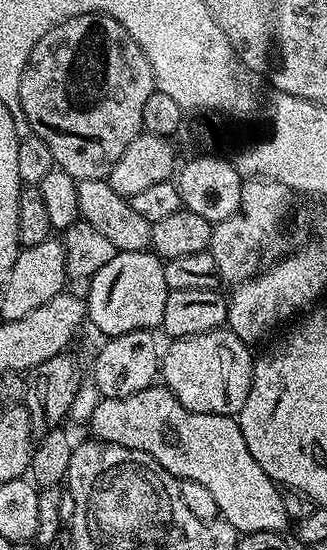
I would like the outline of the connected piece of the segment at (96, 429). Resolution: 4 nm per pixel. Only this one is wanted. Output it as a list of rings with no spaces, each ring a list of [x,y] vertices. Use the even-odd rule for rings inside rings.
[[[156,383],[145,391],[137,391],[137,395],[100,399],[97,411],[93,411],[91,416],[89,428],[91,428],[90,436],[94,440],[145,451],[153,459],[157,459],[157,463],[161,463],[161,467],[165,467],[172,477],[176,479],[188,477],[193,484],[207,489],[208,495],[215,500],[216,507],[223,512],[220,513],[222,520],[228,521],[240,534],[253,531],[283,533],[286,525],[289,525],[283,502],[284,494],[280,486],[276,485],[269,475],[265,475],[265,471],[261,471],[261,463],[253,459],[245,443],[245,435],[234,416],[191,413],[168,388]]]

